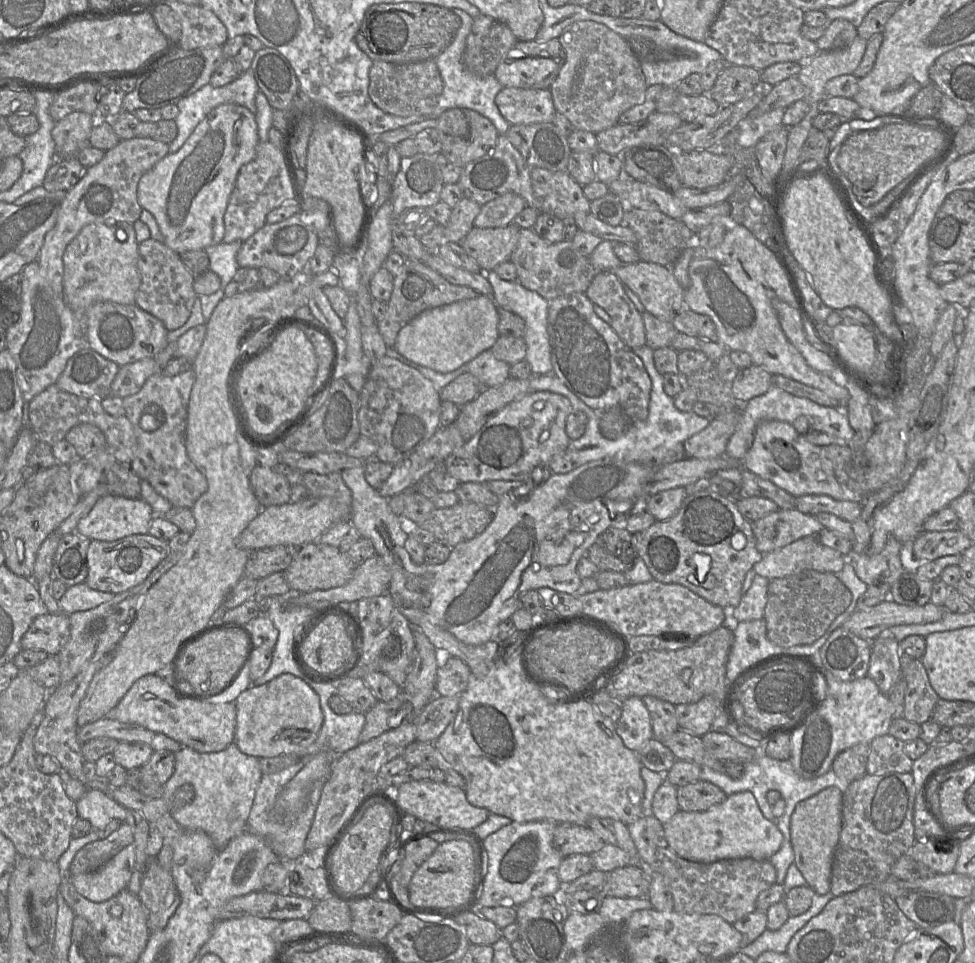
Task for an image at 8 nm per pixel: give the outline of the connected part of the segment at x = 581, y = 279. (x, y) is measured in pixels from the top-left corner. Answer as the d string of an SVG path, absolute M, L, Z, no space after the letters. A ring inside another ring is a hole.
M521 228L519 238L510 261L517 272L517 281L526 289L534 291L547 300L573 293L585 293L595 275L599 272L590 261L589 256L580 253L571 241L550 243L539 237L534 230Z

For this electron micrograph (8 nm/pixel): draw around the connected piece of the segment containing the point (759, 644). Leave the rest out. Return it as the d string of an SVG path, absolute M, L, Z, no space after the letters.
M764 619L738 622L733 631L734 642L726 666L726 685L732 681L734 689L747 670L775 653L800 653L816 657L833 632L834 628L828 628L822 637L809 645L780 647L768 640Z

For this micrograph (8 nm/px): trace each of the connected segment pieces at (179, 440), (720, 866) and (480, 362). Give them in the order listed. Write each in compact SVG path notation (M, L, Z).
M193 369L176 376L157 373L147 379L138 393L123 398L125 416L137 437L130 468L141 480L147 480L172 506L188 509L192 509L208 487L205 476L191 462L185 447L187 410L194 382Z
M642 816L627 825L637 848L639 864L648 872L659 873L664 877L674 901L674 910L685 914L716 914L730 924L756 910L758 895L776 883L777 873L769 860L740 858L720 860L712 863L693 862L678 856L669 846L664 833L664 825L654 816Z
M485 350L467 363L467 371L475 376L484 388L496 387L510 377L510 365L497 359L491 350Z

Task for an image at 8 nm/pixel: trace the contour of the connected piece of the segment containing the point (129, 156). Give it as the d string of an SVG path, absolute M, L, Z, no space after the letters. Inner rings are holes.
M138 136L121 140L117 146L105 152L98 164L88 168L83 178L66 192L56 224L46 233L37 259L42 276L56 295L64 296L63 254L68 244L88 224L101 222L133 224L139 220L143 209L137 199L139 180L168 154L169 144L151 138Z

